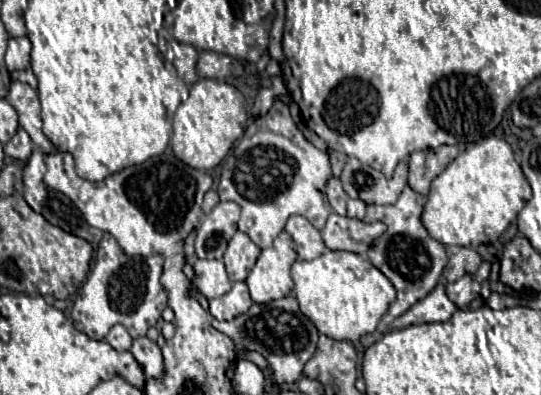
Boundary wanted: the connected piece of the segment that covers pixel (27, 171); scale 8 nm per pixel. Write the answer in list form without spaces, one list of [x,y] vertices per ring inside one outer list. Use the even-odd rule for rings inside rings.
[[[33,151],[33,155],[27,159],[27,162],[24,165],[22,178],[24,186],[23,197],[29,207],[37,213],[41,212],[41,215],[43,215],[51,225],[57,225],[57,227],[61,227],[63,231],[73,233],[73,235],[77,235],[77,237],[89,241],[91,245],[97,245],[97,243],[101,241],[103,231],[91,227],[91,225],[83,219],[81,211],[73,205],[73,201],[71,201],[69,197],[65,197],[63,193],[53,191],[53,189],[49,189],[49,187],[45,185],[45,181],[43,181],[43,177],[45,177],[45,169],[47,169],[47,167],[45,167],[45,161],[43,161],[43,153],[41,153],[41,151]]]

